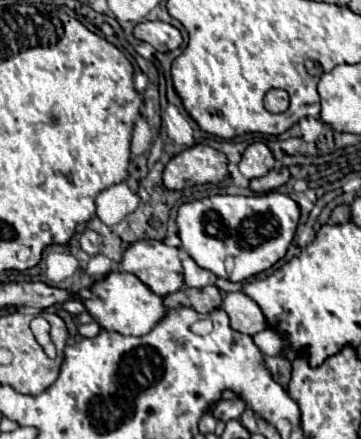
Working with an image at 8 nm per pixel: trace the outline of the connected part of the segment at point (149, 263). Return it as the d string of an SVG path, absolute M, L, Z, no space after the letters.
M141 240L131 244L123 254L121 268L135 274L159 296L173 294L185 286L179 250L159 240Z

